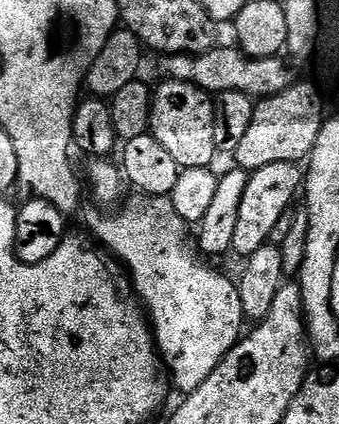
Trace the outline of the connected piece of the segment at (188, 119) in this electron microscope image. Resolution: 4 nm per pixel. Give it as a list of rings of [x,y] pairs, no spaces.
[[[169,79],[163,80],[161,83],[163,85],[159,89],[155,88],[152,93],[149,132],[158,140],[160,147],[165,147],[172,155],[172,159],[176,159],[179,170],[211,168],[215,164],[214,157],[219,156],[216,147],[216,123],[214,122],[215,98],[192,83]]]

